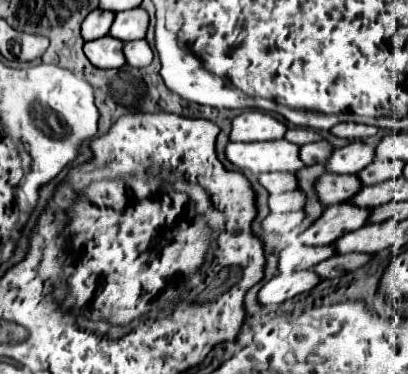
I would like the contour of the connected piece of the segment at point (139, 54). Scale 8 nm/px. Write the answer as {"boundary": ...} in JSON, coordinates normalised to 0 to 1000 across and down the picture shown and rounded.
{"boundary":[[[326,107],[326,112],[306,118],[306,155],[311,155],[316,176],[350,182],[350,176],[370,171],[375,134],[360,107]]]}

